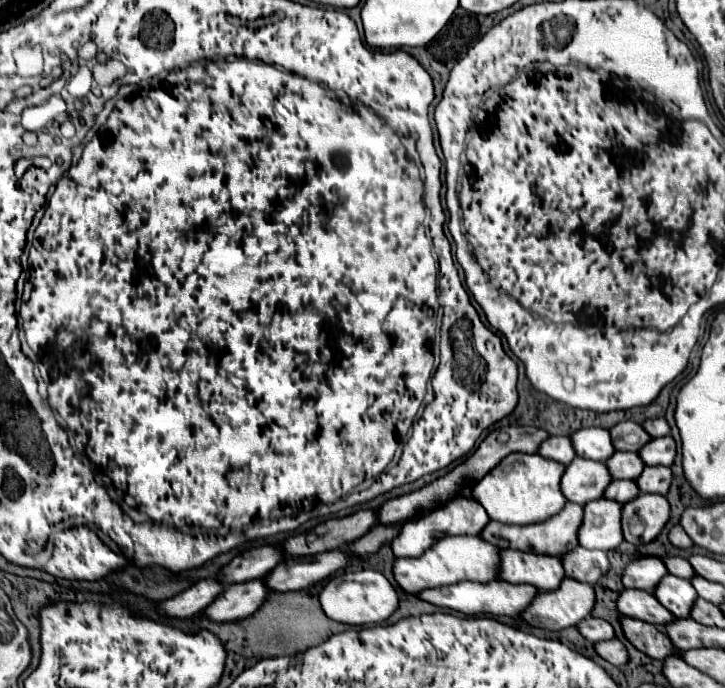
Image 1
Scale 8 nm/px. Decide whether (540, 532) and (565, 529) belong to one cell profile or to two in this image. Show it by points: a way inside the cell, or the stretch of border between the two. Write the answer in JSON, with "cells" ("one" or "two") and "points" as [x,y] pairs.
{"cells":"one","points":[[553,530]]}

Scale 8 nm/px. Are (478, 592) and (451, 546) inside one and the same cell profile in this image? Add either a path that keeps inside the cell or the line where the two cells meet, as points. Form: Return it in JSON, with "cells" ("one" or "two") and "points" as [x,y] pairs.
{"cells":"two","points":[[416,594],[418,593],[418,591],[423,591],[424,589],[455,585],[460,581],[474,580],[480,583],[487,583],[489,580],[497,580]]}

